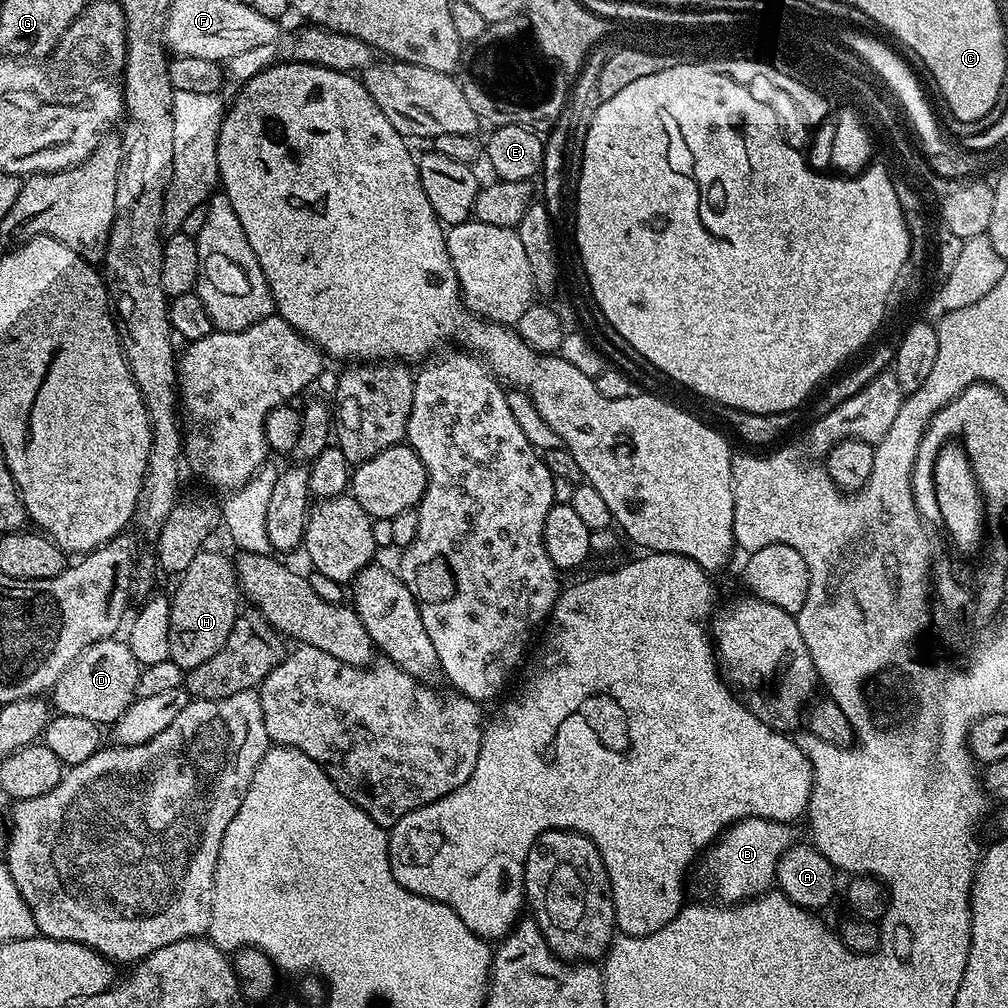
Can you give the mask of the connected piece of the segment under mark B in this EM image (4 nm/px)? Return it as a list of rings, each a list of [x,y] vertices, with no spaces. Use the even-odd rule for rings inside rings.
[[[751,816],[737,820],[721,840],[716,841],[705,855],[706,872],[716,892],[715,899],[728,906],[754,900],[773,887],[782,854],[792,847],[794,837],[787,823]]]

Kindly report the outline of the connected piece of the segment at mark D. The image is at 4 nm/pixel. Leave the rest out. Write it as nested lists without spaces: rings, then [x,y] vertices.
[[[120,638],[99,640],[82,653],[75,662],[65,670],[62,678],[50,689],[50,704],[59,714],[78,714],[78,718],[90,718],[90,722],[101,726],[111,726],[132,705],[138,695],[140,686],[140,661],[134,658],[131,643],[120,641]]]

